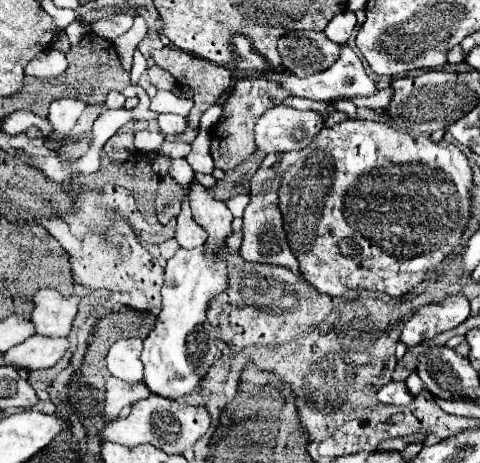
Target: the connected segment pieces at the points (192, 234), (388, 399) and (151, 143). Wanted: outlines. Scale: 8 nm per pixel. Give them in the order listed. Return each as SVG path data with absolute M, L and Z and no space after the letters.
M188 201L182 203L182 211L178 215L178 227L176 227L176 241L184 249L194 249L206 243L206 231L194 221Z
M390 381L378 391L378 399L390 405L410 405L414 401L414 395L410 393L404 381Z
M140 131L134 135L133 142L138 151L157 152L164 140L165 137L160 132Z

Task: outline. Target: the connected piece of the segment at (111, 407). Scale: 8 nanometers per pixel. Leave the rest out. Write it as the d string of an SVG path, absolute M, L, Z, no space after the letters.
M110 377L106 383L106 419L116 419L122 407L132 405L144 397L148 397L148 387L144 381L130 383L118 377Z

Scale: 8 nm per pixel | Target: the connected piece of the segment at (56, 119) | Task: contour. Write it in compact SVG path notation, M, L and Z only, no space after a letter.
M56 99L50 105L50 115L48 121L52 125L52 131L56 135L68 137L78 121L78 117L84 111L84 103L82 101L72 101L72 99Z

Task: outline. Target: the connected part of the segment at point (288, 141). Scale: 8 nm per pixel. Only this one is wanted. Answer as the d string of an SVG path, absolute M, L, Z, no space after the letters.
M282 105L272 107L256 123L256 149L266 155L302 149L322 125L324 121L314 111L296 111Z

